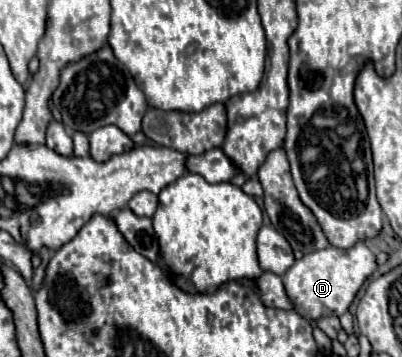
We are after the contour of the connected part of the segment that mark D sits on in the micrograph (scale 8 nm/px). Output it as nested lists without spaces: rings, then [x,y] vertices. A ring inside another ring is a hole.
[[[359,241],[357,245],[349,249],[335,249],[333,245],[307,253],[305,257],[297,259],[289,273],[283,275],[283,285],[287,295],[295,303],[295,311],[299,315],[305,315],[307,319],[319,319],[323,315],[337,315],[341,317],[351,301],[355,299],[357,291],[365,283],[365,279],[377,269],[375,253],[365,245],[365,241]]]

